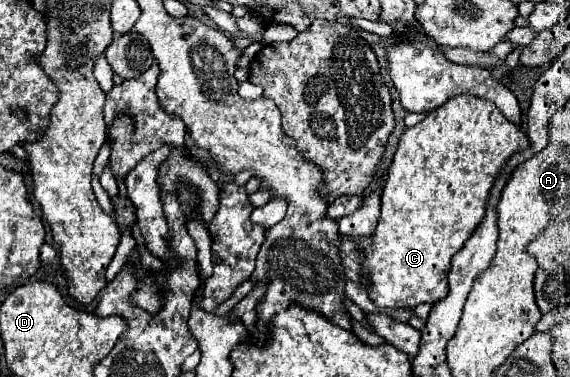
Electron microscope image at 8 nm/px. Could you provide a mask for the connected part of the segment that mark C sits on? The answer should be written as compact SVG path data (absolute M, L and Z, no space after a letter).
M470 94L454 96L400 136L398 150L382 188L378 226L370 236L356 242L364 252L360 276L366 278L362 278L362 282L368 288L370 300L378 304L378 308L412 310L418 304L436 304L448 296L448 268L452 256L462 250L464 242L482 222L490 188L502 166L512 154L524 148L528 148L528 136L524 130L510 124L490 100Z

